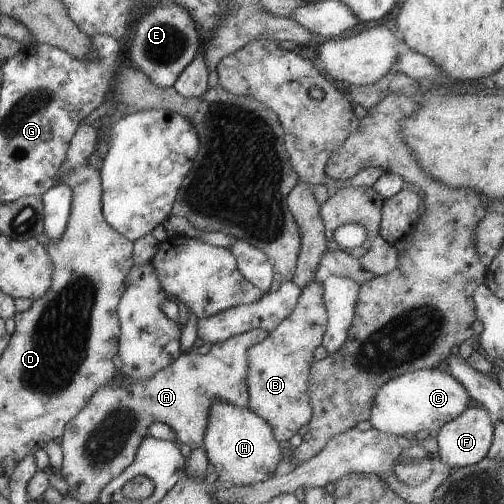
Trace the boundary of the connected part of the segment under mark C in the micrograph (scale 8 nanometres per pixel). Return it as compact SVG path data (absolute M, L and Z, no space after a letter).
M435 367L404 373L384 384L371 402L369 424L378 432L403 436L423 430L438 432L447 422L463 413L470 396L466 388L448 372Z

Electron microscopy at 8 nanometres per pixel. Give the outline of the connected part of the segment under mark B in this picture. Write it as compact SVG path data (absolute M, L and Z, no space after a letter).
M311 280L302 289L295 309L290 317L283 318L274 330L267 331L267 337L249 349L246 387L249 399L248 410L254 411L270 424L275 442L283 444L289 440L297 428L313 417L310 406L309 385L310 366L313 364L313 350L322 345L322 335L326 333L327 314L325 300L322 299L322 284Z

